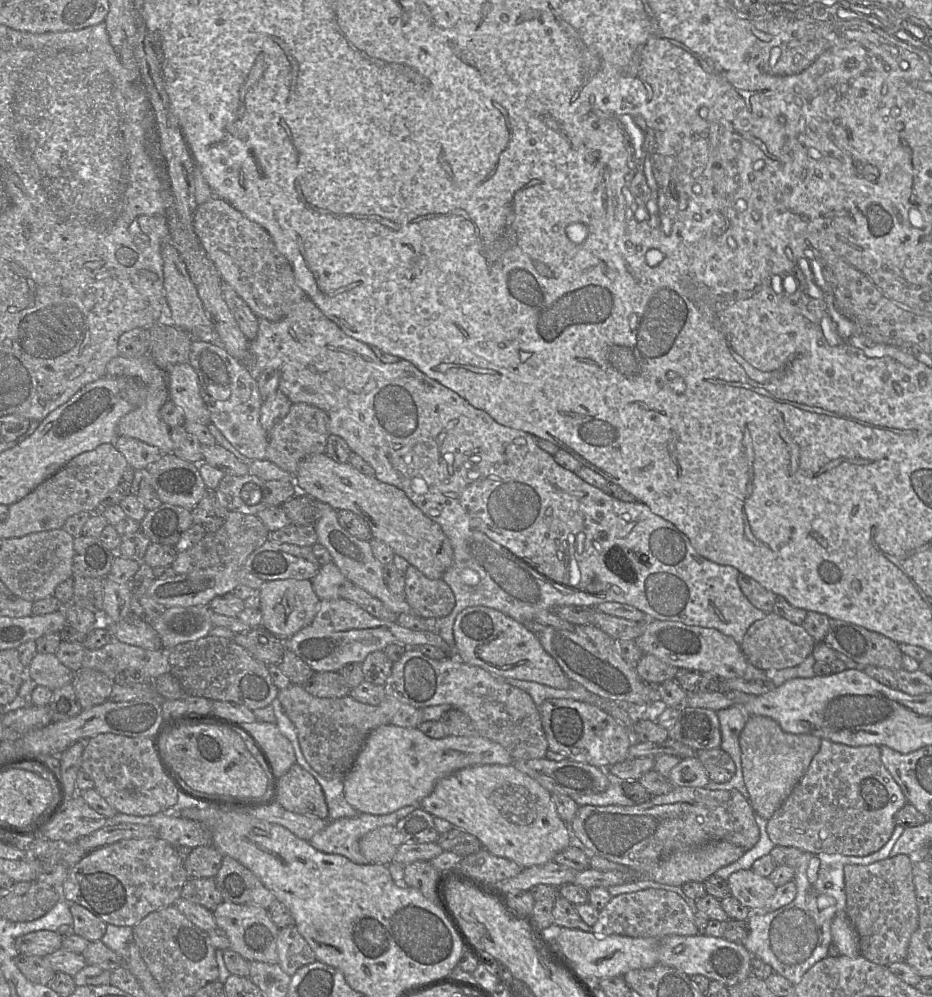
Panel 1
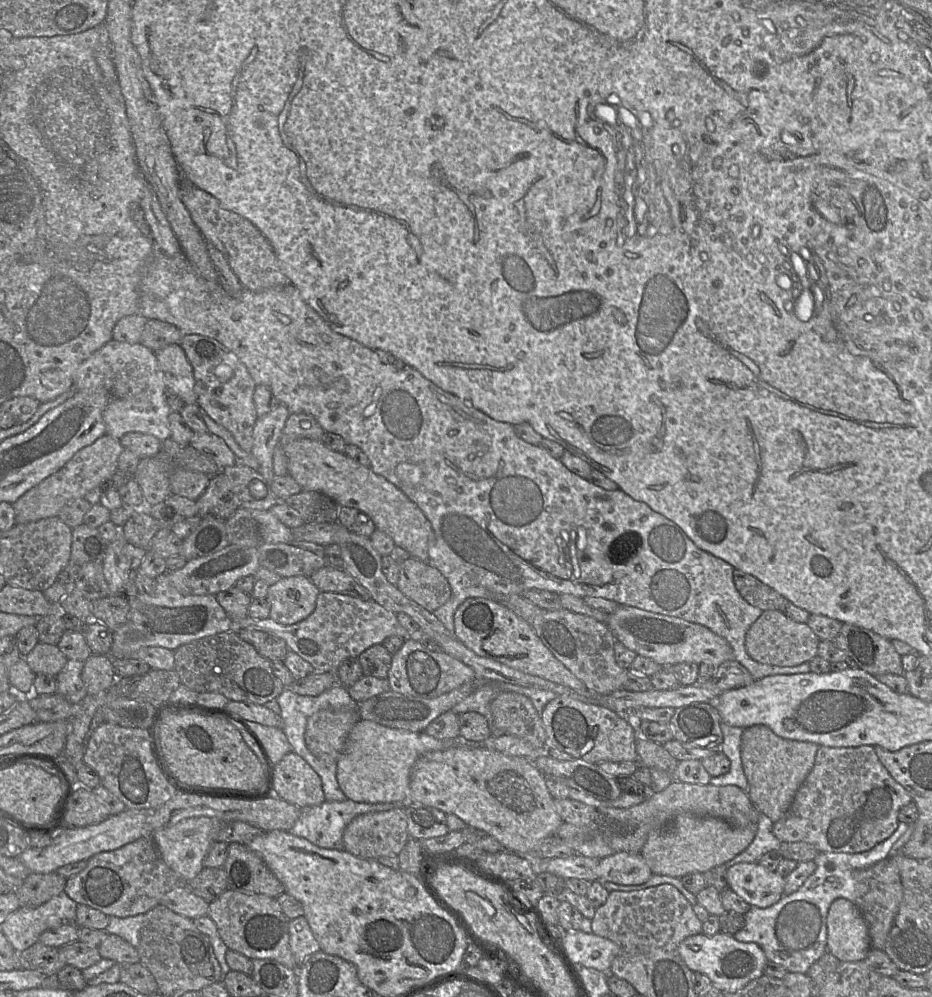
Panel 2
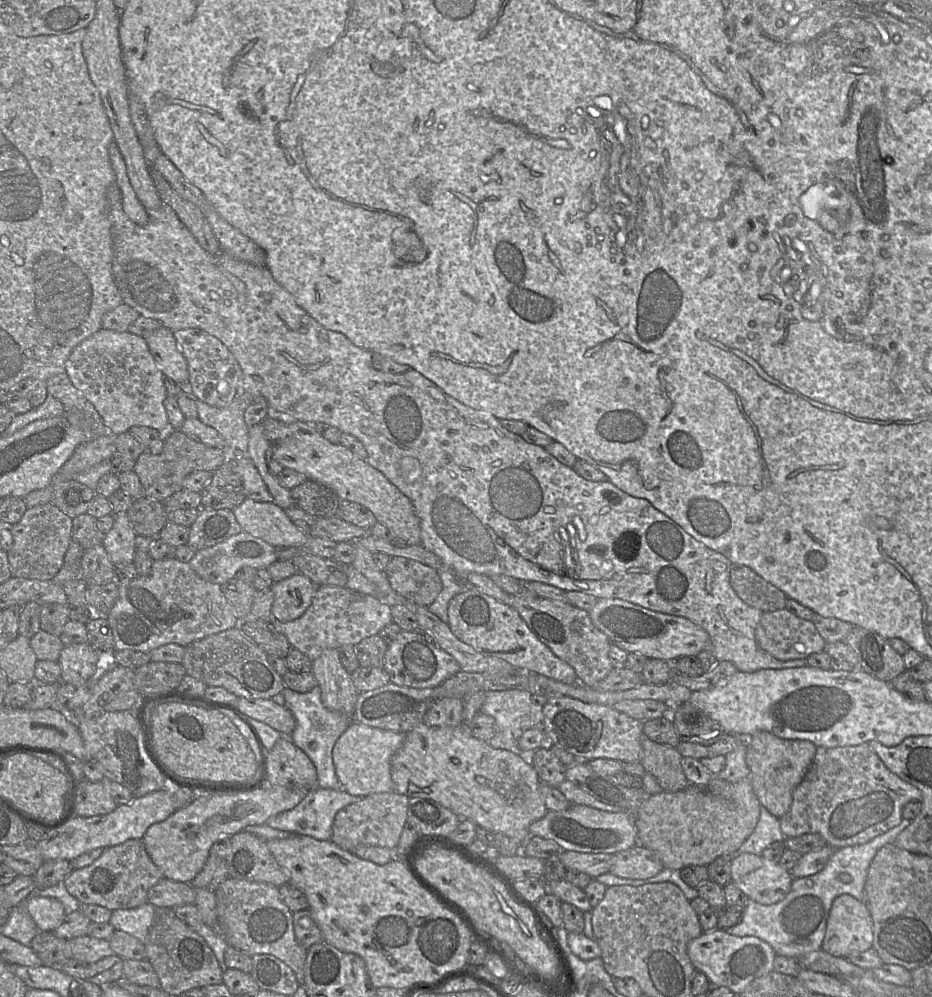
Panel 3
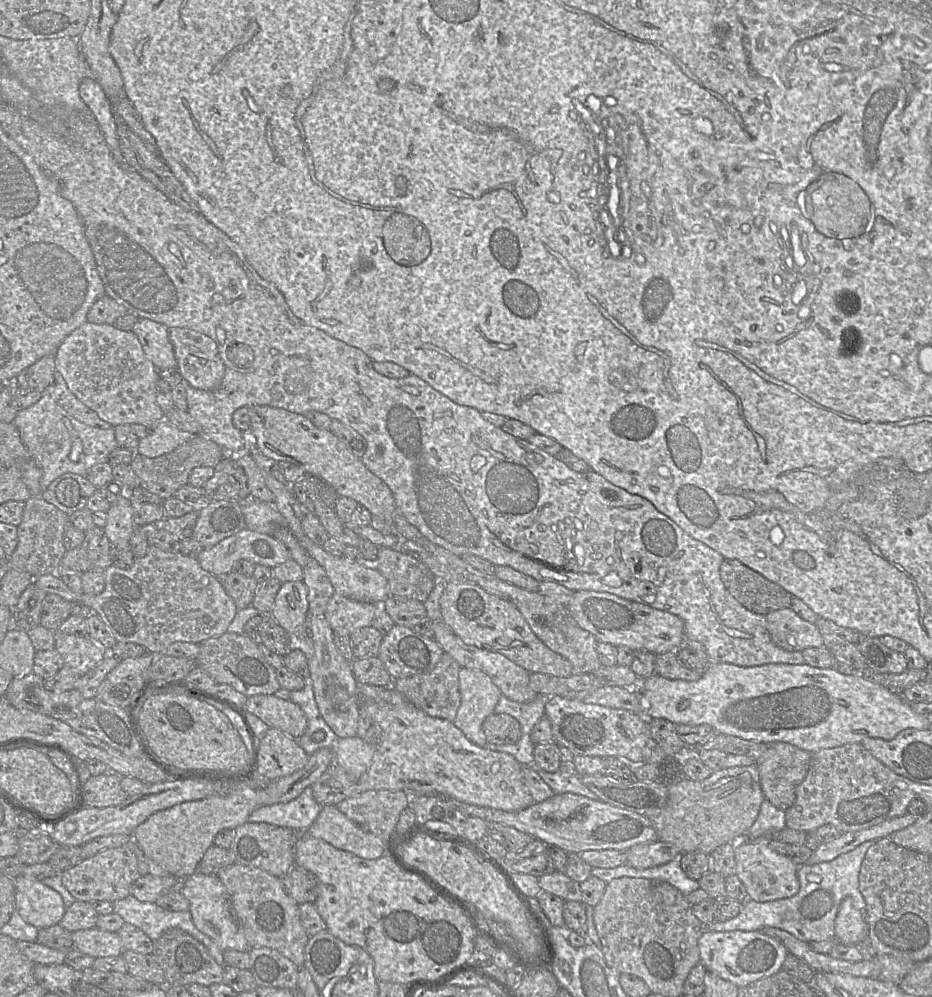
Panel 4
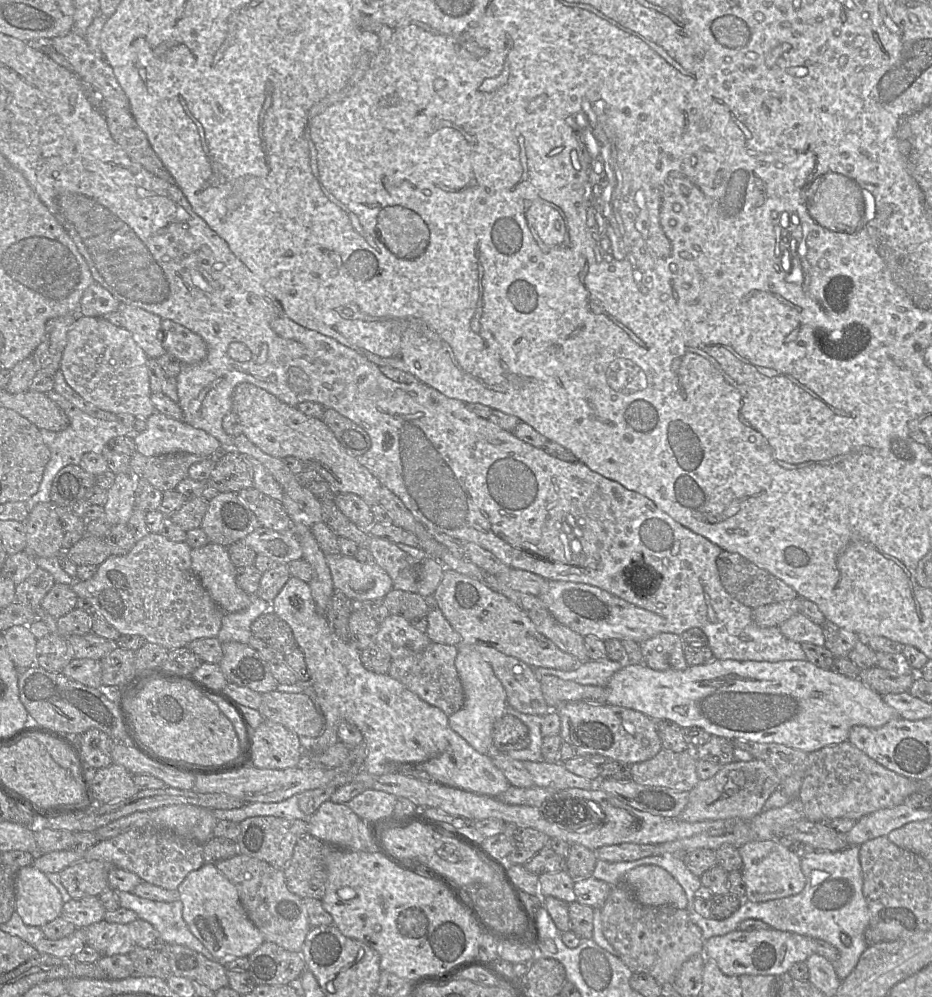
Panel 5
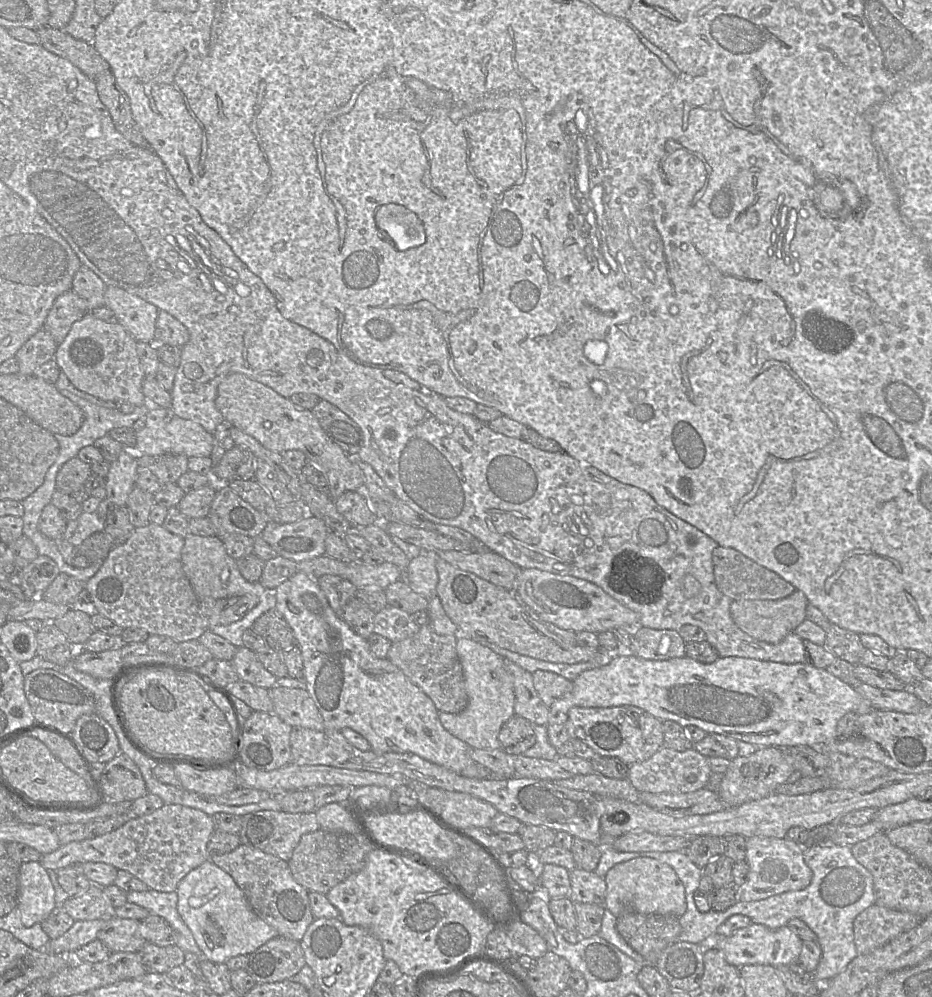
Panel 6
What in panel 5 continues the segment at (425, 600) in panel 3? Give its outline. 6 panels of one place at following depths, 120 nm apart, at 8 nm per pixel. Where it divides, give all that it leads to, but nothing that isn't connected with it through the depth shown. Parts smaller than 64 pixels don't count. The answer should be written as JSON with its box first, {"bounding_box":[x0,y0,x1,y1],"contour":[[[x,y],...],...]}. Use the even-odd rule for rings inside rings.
{"bounding_box":[367,537,420,593],"contour":[[[370,537],[367,547],[375,563],[387,572],[395,590],[416,593],[420,562],[404,552],[394,542]]]}

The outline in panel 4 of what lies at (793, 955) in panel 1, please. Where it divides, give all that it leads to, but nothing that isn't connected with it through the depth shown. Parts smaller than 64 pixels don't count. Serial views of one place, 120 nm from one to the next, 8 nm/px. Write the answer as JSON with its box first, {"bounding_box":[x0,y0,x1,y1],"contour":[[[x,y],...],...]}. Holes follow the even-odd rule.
{"bounding_box":[706,840,877,942],"contour":[[[869,840],[854,850],[842,854],[829,862],[804,864],[798,867],[797,876],[800,889],[789,898],[769,902],[756,902],[747,899],[741,912],[733,919],[725,922],[714,921],[706,930],[715,932],[729,931],[760,931],[764,927],[775,927],[792,934],[797,939],[806,942],[834,940],[834,924],[843,899],[851,897],[854,906],[866,919],[866,902],[859,890],[859,873],[867,850],[877,840]]]}

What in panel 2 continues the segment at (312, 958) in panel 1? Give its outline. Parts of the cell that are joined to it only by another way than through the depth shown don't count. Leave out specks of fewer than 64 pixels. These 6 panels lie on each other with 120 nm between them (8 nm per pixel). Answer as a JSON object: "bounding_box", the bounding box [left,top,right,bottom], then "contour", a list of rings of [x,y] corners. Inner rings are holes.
{"bounding_box":[289,916,321,966],"contour":[[[305,916],[297,917],[289,922],[289,944],[297,966],[321,950],[319,943],[309,926]]]}

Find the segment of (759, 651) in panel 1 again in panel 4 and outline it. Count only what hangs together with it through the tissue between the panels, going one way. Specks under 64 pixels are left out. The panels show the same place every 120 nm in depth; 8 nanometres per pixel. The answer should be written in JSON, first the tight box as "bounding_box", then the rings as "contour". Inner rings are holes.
{"bounding_box":[765,608,824,652],"contour":[[[791,608],[772,611],[765,618],[772,642],[784,650],[802,652],[824,644],[818,627],[802,619]]]}

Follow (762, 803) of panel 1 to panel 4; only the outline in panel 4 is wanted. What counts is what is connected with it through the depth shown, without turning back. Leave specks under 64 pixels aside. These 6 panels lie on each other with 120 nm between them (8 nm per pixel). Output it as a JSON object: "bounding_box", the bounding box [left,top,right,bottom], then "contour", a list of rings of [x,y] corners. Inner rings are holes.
{"bounding_box":[755,742,812,811],"contour":[[[786,742],[769,743],[767,750],[755,763],[765,799],[775,807],[786,811],[796,800],[796,788],[805,779],[812,754]]]}

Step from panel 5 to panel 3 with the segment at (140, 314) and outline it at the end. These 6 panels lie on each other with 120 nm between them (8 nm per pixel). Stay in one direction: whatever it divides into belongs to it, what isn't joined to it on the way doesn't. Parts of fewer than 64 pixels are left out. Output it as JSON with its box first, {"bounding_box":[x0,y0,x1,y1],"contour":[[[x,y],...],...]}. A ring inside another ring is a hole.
{"bounding_box":[144,326,188,384],"contour":[[[162,326],[148,333],[144,339],[163,375],[178,384],[187,384],[188,364],[178,347],[173,331]]]}

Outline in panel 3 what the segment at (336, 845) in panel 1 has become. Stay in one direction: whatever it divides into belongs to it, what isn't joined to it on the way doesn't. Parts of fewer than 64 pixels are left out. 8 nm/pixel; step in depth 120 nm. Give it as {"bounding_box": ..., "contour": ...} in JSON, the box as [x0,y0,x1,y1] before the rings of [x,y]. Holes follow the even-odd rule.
{"bounding_box":[266,787,364,840],"contour":[[[317,787],[310,790],[308,795],[293,809],[271,816],[266,824],[277,830],[307,835],[317,840],[331,840],[332,825],[337,812],[350,804],[361,801],[364,797],[351,795],[343,789]]]}

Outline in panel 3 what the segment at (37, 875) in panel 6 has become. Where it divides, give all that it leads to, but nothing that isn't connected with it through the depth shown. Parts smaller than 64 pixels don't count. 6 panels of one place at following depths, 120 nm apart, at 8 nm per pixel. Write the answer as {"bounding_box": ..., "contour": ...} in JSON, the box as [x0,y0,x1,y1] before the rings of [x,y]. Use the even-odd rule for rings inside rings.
{"bounding_box":[25,894,65,932],"contour":[[[31,894],[25,899],[25,909],[38,931],[53,932],[65,917],[62,903],[51,897]]]}

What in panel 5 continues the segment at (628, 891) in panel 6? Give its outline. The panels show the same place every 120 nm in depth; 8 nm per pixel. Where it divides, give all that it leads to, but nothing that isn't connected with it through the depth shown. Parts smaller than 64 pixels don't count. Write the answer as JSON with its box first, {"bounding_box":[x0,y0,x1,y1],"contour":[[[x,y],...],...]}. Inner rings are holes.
{"bounding_box":[622,865,687,909],"contour":[[[641,865],[622,877],[638,902],[646,906],[686,909],[687,897],[676,879],[657,865]]]}

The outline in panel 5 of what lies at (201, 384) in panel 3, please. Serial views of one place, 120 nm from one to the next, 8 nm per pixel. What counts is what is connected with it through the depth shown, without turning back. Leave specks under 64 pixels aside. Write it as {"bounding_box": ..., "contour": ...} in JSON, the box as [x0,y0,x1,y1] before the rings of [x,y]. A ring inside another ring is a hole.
{"bounding_box":[162,319,207,364],"contour":[[[162,319],[163,347],[181,364],[196,364],[207,356],[207,345],[201,336],[172,320]]]}

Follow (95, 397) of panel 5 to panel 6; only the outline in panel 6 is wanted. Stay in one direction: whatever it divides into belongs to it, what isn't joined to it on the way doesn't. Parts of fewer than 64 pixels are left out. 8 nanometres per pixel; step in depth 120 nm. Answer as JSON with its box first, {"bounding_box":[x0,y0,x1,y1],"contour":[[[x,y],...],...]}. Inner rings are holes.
{"bounding_box":[54,313,148,407],"contour":[[[88,313],[72,325],[64,341],[58,345],[54,359],[72,384],[82,392],[103,401],[124,401],[135,407],[148,403],[142,391],[145,374],[137,353],[137,341],[118,322],[107,323]]]}

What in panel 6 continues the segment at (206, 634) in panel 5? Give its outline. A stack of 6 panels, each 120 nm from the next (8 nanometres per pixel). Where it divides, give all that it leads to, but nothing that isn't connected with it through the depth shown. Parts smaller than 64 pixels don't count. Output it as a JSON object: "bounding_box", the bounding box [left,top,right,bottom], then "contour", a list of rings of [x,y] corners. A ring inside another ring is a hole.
{"bounding_box":[84,523,209,643],"contour":[[[150,523],[135,528],[124,543],[112,547],[97,573],[84,583],[96,613],[112,620],[122,629],[140,628],[149,635],[170,637],[176,643],[198,640],[209,626],[201,614],[197,597],[182,568],[183,545],[183,537],[172,534],[162,525]]]}

